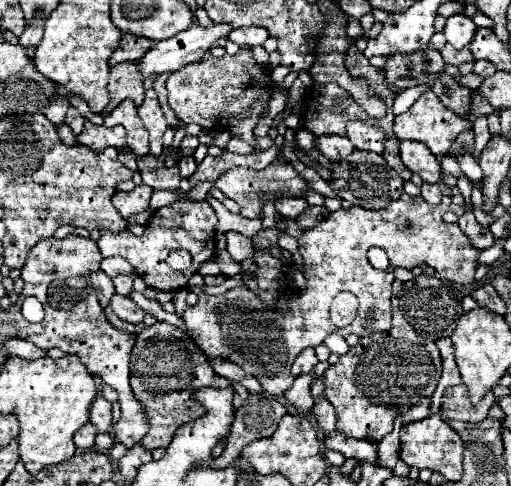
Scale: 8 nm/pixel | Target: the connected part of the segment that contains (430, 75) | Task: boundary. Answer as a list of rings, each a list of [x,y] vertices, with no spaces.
[[[426,46],[422,48],[422,52],[410,52],[410,54],[398,54],[398,56],[390,56],[388,62],[382,68],[382,74],[386,78],[386,86],[392,92],[392,96],[396,98],[402,90],[418,86],[418,84],[428,84],[430,90],[440,98],[440,102],[450,108],[452,112],[456,112],[456,116],[474,122],[480,116],[490,116],[494,112],[494,108],[476,92],[476,90],[468,90],[456,84],[456,80],[446,74],[446,64],[440,56],[440,50],[436,50],[434,46]]]

